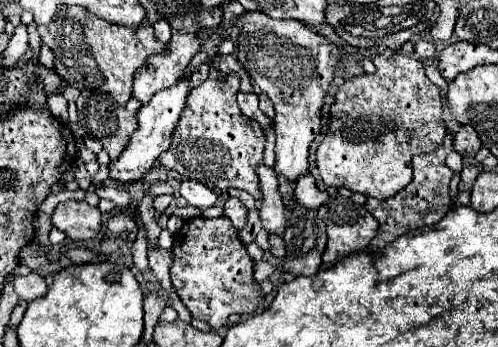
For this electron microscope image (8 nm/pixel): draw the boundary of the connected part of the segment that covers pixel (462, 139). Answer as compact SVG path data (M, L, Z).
M462 126L454 136L454 150L462 156L474 156L482 148L482 142L472 126Z

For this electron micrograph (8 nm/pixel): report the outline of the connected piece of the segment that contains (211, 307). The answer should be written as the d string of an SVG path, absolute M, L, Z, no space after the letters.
M226 216L218 218L190 218L184 222L184 226L174 234L174 262L170 268L170 280L176 288L176 294L184 302L184 306L192 312L192 318L206 320L212 330L220 330L226 326L226 320L230 314L246 314L252 316L258 306L264 302L264 294L260 286L254 282L254 262L248 256L244 244L238 238L236 228L232 228L232 222Z

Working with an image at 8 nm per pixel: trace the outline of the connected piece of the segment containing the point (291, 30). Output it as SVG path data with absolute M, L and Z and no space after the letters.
M246 12L238 20L238 60L248 70L252 82L268 94L268 98L274 102L274 134L276 134L276 170L284 174L288 180L298 180L302 174L308 172L308 150L314 138L320 134L320 112L324 106L324 98L328 94L330 82L336 76L338 64L342 60L340 48L330 42L328 38L320 36L312 28L308 28L302 22L296 20L274 20L260 12Z

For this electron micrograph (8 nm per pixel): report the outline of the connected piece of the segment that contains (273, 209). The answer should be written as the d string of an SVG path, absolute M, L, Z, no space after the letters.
M258 166L260 176L260 190L262 190L262 206L260 206L260 220L262 228L274 234L286 226L286 214L282 206L282 196L278 192L278 180L272 168Z

